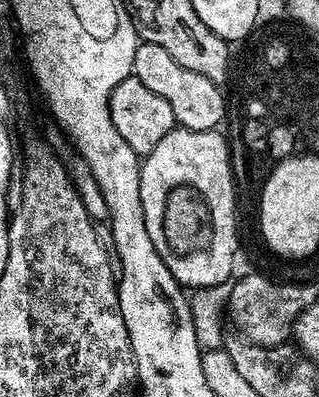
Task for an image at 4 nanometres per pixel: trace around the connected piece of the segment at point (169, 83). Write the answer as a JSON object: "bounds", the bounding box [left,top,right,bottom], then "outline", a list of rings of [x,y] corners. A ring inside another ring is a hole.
{"bounds":[132,40,227,130],"outline":[[[148,40],[137,46],[137,54],[133,54],[132,73],[144,86],[149,86],[153,94],[165,98],[175,115],[176,125],[189,130],[215,130],[220,127],[223,115],[227,112],[227,104],[223,101],[223,88],[214,84],[205,74],[196,74],[194,70],[185,70],[173,54],[168,54],[161,46]]]}

